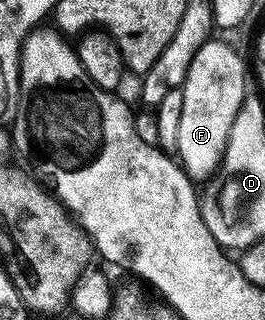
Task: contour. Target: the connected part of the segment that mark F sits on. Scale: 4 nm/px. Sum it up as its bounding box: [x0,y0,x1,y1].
[175,39,246,183]

